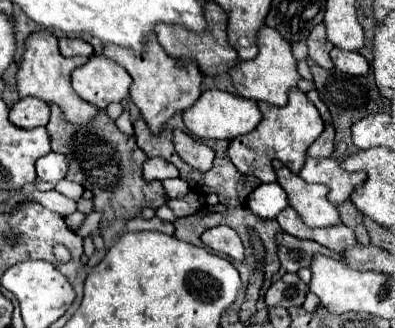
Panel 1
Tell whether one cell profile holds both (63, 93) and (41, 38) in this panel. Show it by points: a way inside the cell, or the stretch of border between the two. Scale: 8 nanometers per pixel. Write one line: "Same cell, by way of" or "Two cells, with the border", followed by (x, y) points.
Same cell, by way of (49, 68)

